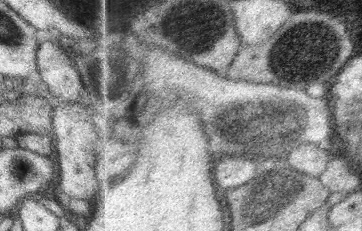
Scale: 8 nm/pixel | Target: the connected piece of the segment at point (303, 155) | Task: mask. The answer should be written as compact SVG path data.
M305 143L291 153L291 163L295 170L315 177L321 177L330 167L330 150L321 149L319 145Z

